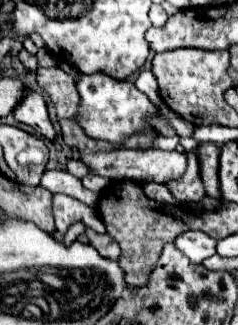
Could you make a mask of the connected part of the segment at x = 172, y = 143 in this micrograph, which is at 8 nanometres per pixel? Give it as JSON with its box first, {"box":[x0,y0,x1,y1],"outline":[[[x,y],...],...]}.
{"box":[153,135,179,150],"outline":[[[175,135],[172,137],[159,136],[153,140],[153,147],[161,148],[163,150],[175,150],[176,146],[179,144],[179,136]]]}

